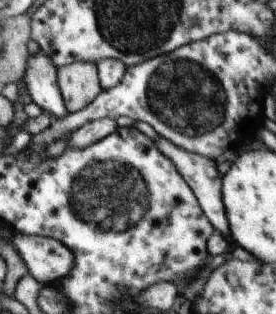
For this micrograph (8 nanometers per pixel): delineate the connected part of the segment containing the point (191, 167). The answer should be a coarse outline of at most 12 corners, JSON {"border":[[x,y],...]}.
{"border":[[158,135],[155,145],[230,238],[218,161]]}

